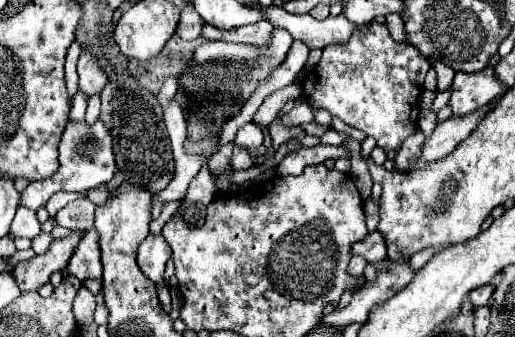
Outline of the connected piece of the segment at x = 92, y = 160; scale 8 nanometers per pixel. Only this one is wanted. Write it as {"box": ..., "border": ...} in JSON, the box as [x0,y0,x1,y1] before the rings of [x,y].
{"box":[21,121,117,211],"border":[[[69,121],[61,143],[59,143],[59,171],[47,179],[31,181],[25,191],[21,193],[21,205],[37,211],[41,205],[47,203],[47,199],[57,191],[89,191],[99,185],[105,185],[113,179],[117,167],[113,161],[113,147],[109,131],[101,121],[97,121],[93,127],[87,123],[73,123]]]}

